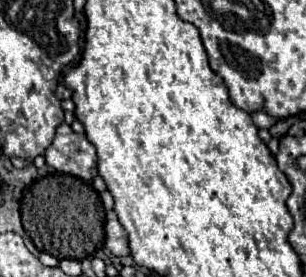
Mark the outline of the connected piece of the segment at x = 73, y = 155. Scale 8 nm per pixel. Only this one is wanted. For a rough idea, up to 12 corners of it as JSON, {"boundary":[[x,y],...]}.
{"boundary":[[68,124],[58,126],[46,162],[92,182],[96,150]]}

